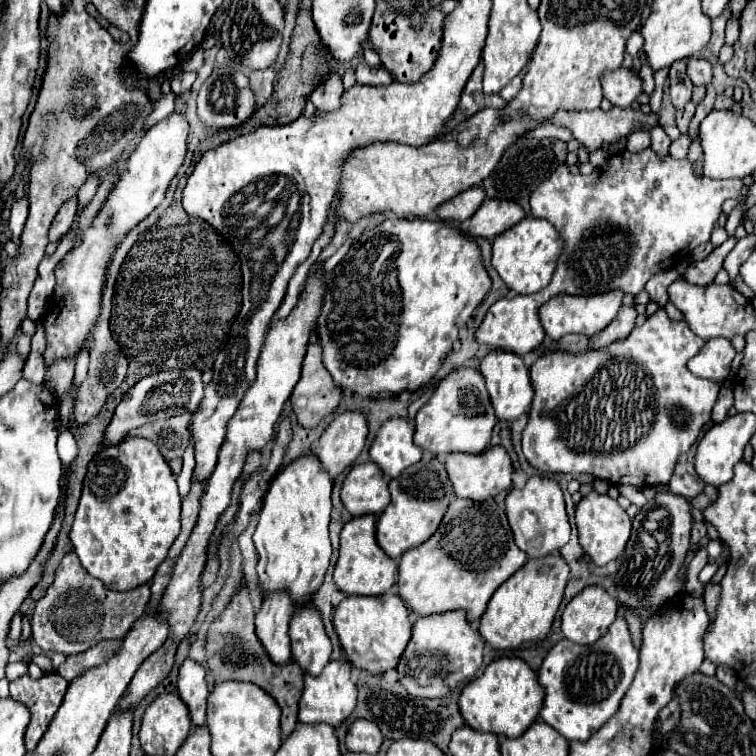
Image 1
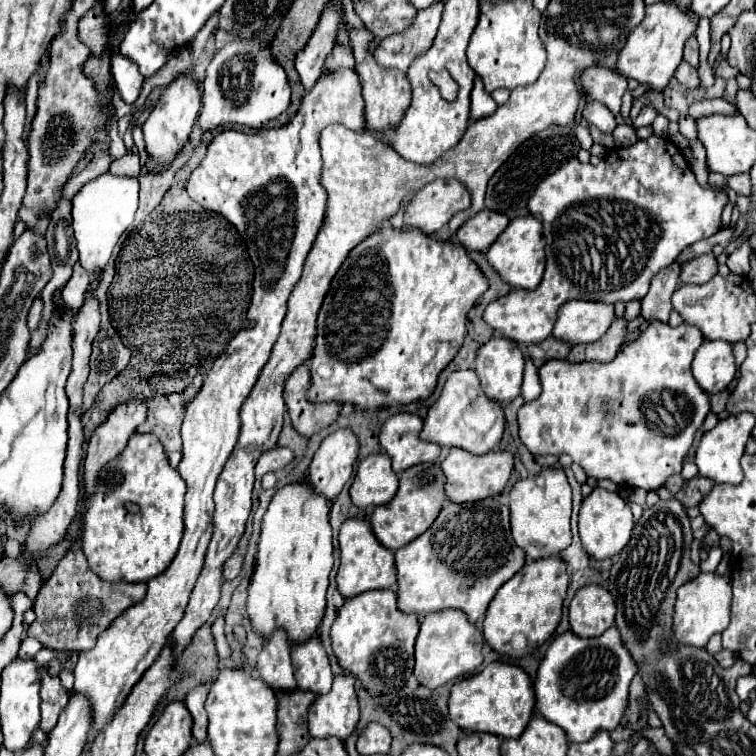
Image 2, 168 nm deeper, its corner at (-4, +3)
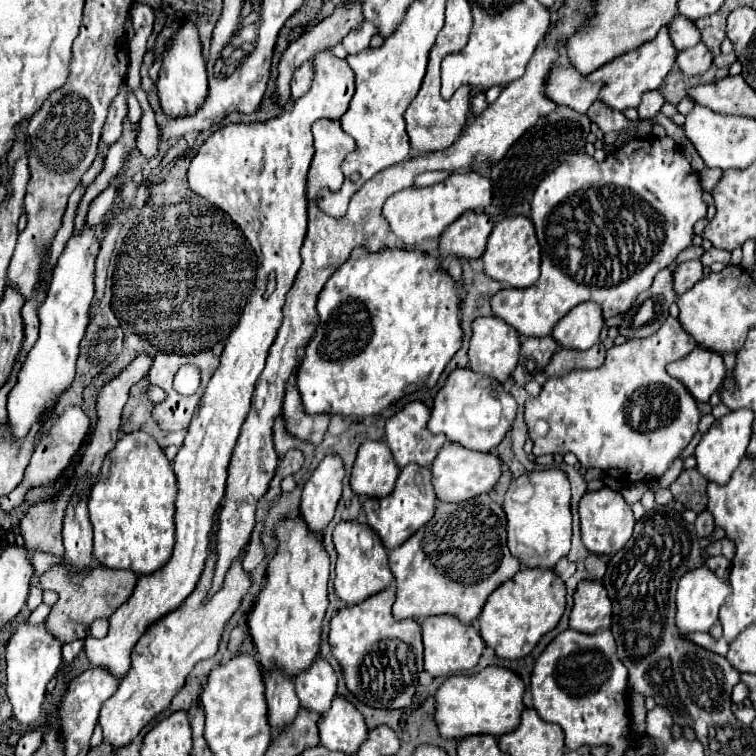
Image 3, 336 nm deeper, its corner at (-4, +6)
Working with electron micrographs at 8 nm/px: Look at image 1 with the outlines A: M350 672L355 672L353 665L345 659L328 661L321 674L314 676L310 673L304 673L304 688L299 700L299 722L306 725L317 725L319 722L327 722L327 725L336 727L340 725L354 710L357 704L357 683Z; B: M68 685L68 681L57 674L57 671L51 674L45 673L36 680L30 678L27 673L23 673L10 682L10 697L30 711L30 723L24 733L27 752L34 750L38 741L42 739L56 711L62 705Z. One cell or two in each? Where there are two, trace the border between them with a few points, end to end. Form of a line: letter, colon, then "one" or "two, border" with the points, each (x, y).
A: one
B: one

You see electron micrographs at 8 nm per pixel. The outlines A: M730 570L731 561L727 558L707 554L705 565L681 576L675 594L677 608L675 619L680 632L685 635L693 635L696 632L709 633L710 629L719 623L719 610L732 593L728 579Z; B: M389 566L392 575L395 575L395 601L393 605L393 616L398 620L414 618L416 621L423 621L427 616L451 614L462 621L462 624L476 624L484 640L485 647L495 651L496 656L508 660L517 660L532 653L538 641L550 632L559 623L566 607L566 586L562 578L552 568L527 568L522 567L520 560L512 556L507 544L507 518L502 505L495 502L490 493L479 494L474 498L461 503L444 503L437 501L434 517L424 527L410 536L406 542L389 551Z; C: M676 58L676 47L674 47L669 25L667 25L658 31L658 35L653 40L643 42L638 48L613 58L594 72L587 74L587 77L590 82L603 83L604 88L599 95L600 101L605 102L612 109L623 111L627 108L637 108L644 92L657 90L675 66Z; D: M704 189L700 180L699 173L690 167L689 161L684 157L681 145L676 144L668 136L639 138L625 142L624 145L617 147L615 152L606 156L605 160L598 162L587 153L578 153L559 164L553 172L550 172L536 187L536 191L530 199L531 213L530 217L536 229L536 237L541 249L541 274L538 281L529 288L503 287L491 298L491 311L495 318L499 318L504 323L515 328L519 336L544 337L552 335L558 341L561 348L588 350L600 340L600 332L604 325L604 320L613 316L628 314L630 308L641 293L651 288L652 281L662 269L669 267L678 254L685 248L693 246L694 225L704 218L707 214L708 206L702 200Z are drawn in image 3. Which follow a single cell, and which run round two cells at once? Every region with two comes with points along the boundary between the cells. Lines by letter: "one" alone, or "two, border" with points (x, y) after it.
A: two, border (705, 566), (709, 567), (719, 576), (727, 578)
B: two, border (522, 568), (502, 583), (485, 600), (475, 621), (476, 623)
C: one
D: two, border (604, 319), (602, 308), (596, 302), (581, 301), (553, 326), (551, 334)

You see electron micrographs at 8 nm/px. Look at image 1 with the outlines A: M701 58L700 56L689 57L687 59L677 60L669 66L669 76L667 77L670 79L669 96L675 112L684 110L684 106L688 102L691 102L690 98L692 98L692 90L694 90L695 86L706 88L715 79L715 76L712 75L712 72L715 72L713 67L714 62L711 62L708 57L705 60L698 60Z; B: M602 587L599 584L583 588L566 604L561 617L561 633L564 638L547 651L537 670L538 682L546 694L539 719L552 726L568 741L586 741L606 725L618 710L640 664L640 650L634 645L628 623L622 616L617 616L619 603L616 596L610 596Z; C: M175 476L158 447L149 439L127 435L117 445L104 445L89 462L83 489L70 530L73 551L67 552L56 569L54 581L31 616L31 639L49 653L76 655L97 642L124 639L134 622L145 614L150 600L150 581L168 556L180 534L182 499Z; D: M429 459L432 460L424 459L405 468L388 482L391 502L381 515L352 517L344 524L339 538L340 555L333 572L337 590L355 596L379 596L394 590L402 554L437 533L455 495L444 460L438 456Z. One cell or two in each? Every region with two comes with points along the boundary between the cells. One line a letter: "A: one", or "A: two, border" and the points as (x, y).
A: two, border (687, 59), (686, 73), (694, 86)
B: two, border (617, 616), (608, 626), (608, 629), (592, 644), (575, 643), (564, 638)
C: two, border (72, 551), (91, 575), (111, 589), (125, 591), (149, 582)
D: two, border (377, 516), (375, 540), (379, 547), (397, 562)

